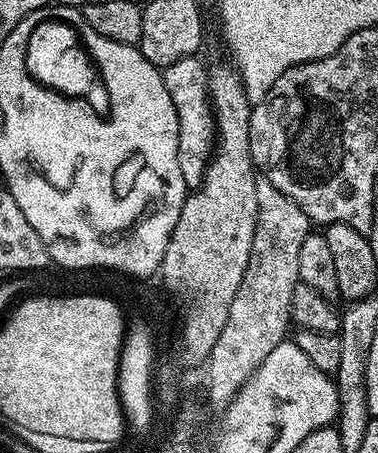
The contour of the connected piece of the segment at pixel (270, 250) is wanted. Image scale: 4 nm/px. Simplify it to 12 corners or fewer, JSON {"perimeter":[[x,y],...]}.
{"perimeter":[[256,178],[257,225],[206,360],[220,403],[288,338],[313,224]]}

